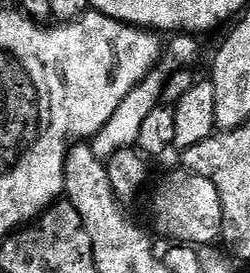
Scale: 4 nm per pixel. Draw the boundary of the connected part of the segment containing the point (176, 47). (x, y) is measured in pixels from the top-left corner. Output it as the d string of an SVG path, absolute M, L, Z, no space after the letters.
M176 34L171 37L172 40L167 41L166 51L163 53L162 59L150 74L146 74L138 86L134 86L134 90L130 90L130 94L126 94L126 98L122 98L122 102L118 106L118 110L114 110L110 122L106 122L106 126L102 126L102 130L98 130L96 136L91 137L90 143L94 154L98 154L101 158L113 156L115 152L121 152L124 148L131 148L135 145L140 127L144 120L150 114L150 110L161 107L164 100L164 88L167 85L168 77L179 71L192 66L196 59L200 56L200 44L195 35L192 34Z

